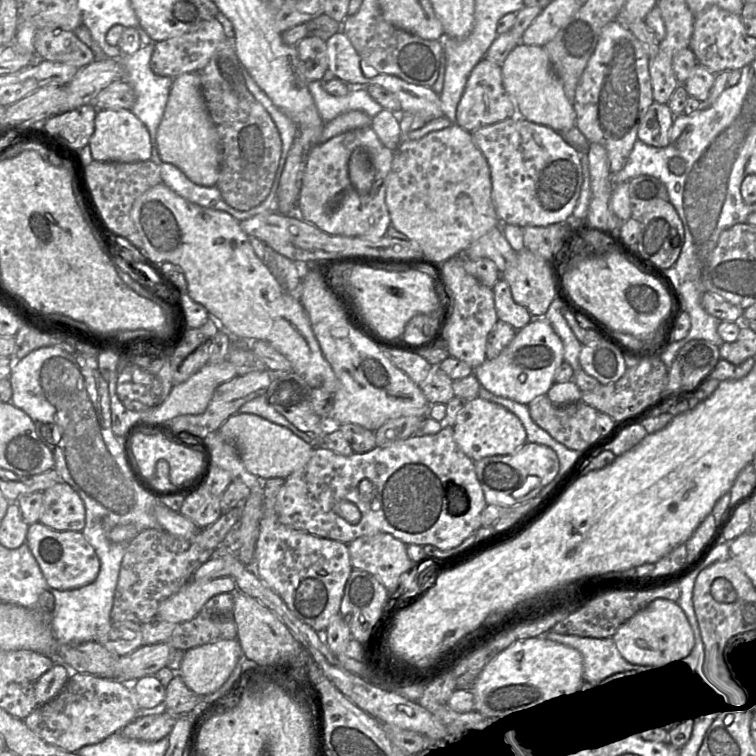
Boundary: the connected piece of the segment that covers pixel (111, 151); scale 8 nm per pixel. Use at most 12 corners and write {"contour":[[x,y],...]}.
{"contour":[[97,110],[93,160],[150,160],[149,132],[131,110]]}

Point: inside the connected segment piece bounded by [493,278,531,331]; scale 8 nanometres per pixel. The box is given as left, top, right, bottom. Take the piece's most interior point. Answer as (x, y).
(514, 314)

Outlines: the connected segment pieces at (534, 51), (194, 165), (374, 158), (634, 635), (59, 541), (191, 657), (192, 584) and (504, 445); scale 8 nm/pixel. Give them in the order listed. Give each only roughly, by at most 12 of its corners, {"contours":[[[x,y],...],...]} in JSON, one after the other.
{"contours":[[[542,46],[502,65],[517,114],[566,132],[576,112]],[[200,71],[173,80],[159,157],[193,183],[220,174]],[[371,127],[314,145],[298,216],[380,239],[393,155]],[[657,598],[612,636],[628,660],[673,663],[694,634],[677,602]],[[39,521],[26,537],[49,584],[92,583],[99,558],[82,532]],[[237,639],[185,651],[179,674],[198,696],[242,658]],[[231,576],[191,580],[160,603],[157,616],[177,625],[213,596],[233,592]],[[479,396],[453,426],[474,462],[527,442],[515,414]]]}

